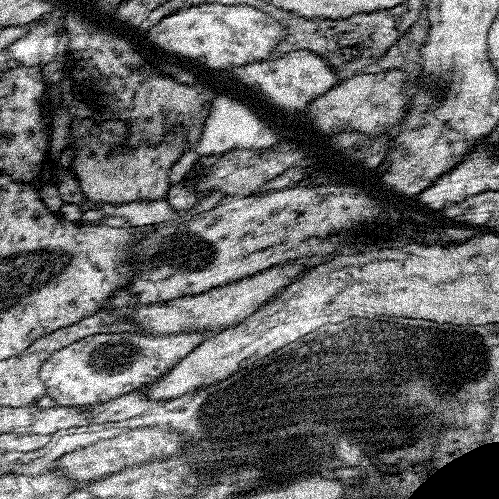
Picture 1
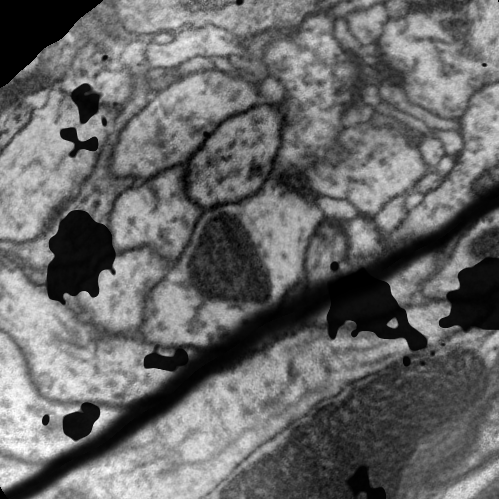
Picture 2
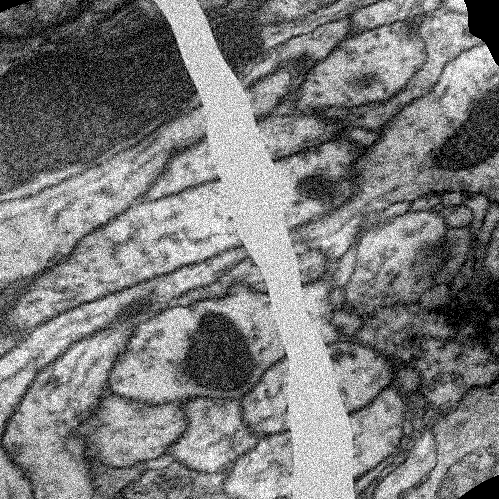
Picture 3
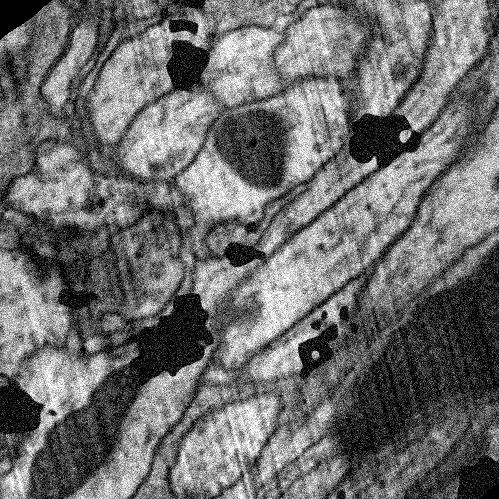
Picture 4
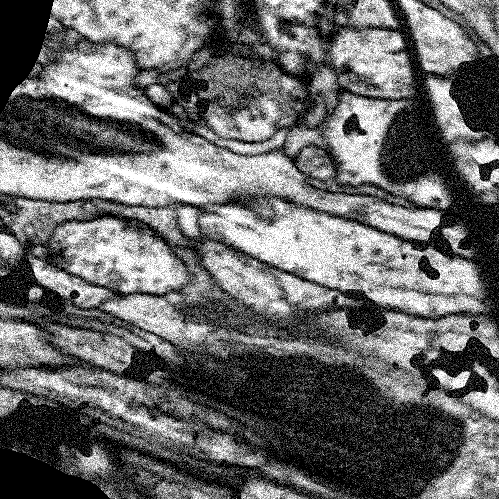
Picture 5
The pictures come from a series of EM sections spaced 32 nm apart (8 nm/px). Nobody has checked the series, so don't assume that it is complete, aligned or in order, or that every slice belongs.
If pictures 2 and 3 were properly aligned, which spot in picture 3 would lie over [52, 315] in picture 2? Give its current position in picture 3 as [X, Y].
[78, 476]

